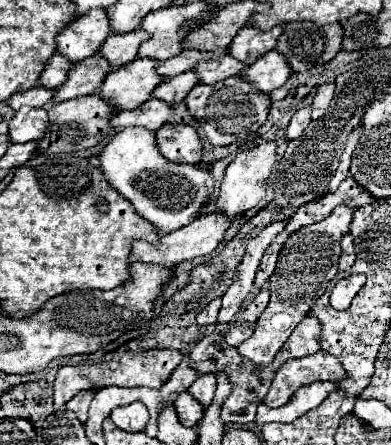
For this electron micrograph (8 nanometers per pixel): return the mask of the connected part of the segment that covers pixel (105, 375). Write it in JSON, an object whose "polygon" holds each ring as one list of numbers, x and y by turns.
{"polygon":[[149,349,149,351,141,351,141,353,127,351,107,363,83,365,83,367,63,366,55,379,55,409,61,409,75,393,79,393,83,389,97,391,107,385,161,387,167,381,167,377,173,373,173,369,181,363,181,359,183,359,181,351,175,351,175,349]]}

